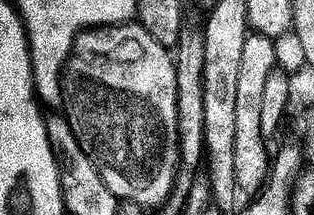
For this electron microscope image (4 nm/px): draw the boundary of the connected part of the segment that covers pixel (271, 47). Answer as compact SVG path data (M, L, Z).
M249 34L242 52L242 69L239 70L238 105L235 110L234 173L241 192L255 196L267 183L270 174L269 140L262 131L262 100L265 98L266 81L277 68L275 45L267 35Z

